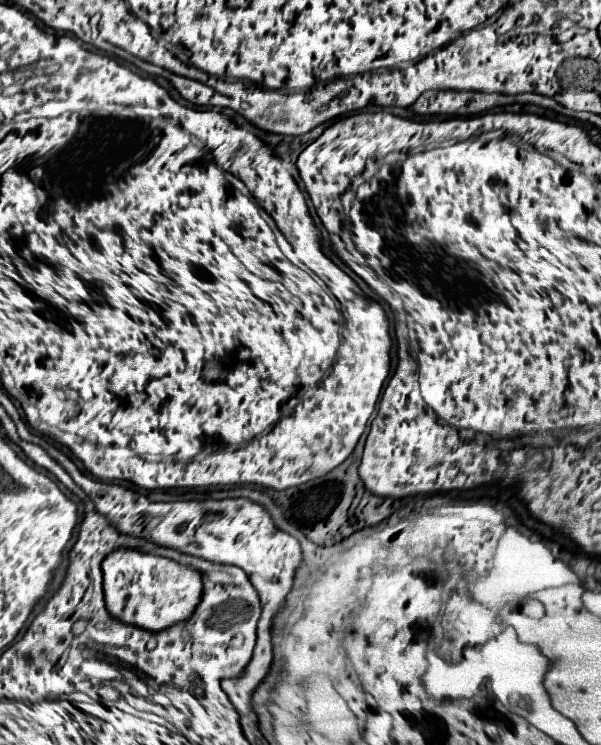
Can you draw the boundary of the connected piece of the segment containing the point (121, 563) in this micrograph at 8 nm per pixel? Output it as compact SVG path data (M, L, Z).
M115 550L103 562L103 591L113 616L155 632L185 620L195 610L201 600L201 572L137 550Z

